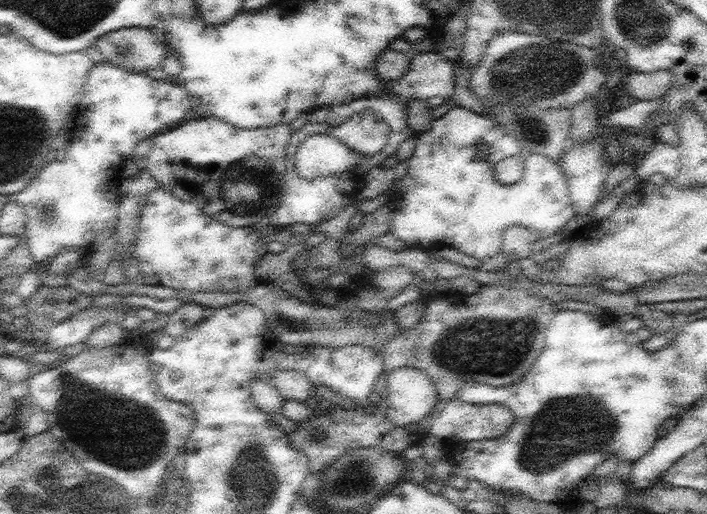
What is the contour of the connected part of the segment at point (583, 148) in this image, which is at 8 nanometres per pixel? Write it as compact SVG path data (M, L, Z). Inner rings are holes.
M596 136L592 142L571 144L571 148L559 160L567 178L569 194L576 215L590 215L590 212L594 211L594 206L600 201L600 194L605 190L602 185L606 182L610 162L604 160L604 147L603 136Z

